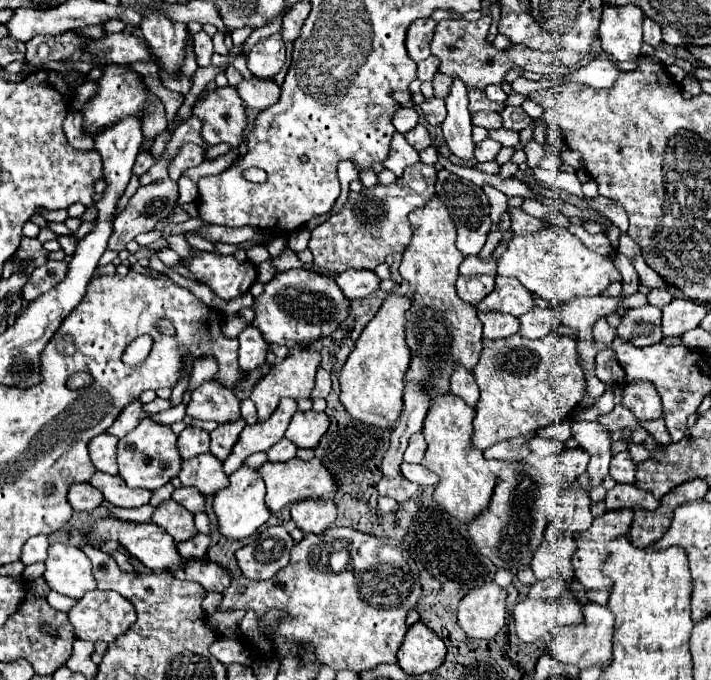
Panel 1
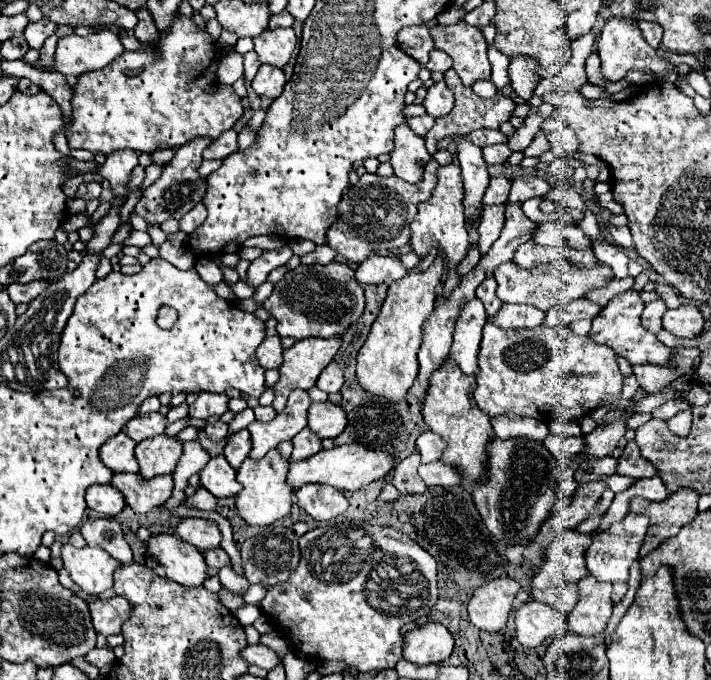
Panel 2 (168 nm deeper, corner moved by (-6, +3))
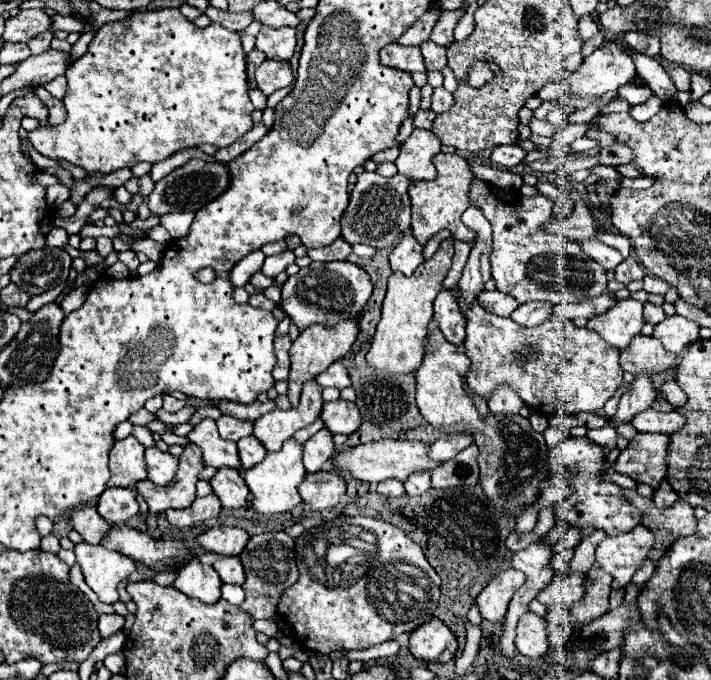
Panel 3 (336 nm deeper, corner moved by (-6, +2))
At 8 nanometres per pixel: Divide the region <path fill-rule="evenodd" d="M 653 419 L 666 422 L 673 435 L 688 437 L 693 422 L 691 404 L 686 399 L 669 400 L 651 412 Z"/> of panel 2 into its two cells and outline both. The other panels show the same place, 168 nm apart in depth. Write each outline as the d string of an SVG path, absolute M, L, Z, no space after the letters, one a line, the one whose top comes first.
M686 399L669 400L667 403L662 404L662 406L655 408L651 412L651 416L653 419L657 419L658 422L667 422L667 420L676 416L676 413L684 411L691 411L691 404Z
M684 411L680 413L676 413L676 416L667 420L667 425L669 431L673 432L673 435L688 437L688 433L690 432L691 425L693 422L692 412Z

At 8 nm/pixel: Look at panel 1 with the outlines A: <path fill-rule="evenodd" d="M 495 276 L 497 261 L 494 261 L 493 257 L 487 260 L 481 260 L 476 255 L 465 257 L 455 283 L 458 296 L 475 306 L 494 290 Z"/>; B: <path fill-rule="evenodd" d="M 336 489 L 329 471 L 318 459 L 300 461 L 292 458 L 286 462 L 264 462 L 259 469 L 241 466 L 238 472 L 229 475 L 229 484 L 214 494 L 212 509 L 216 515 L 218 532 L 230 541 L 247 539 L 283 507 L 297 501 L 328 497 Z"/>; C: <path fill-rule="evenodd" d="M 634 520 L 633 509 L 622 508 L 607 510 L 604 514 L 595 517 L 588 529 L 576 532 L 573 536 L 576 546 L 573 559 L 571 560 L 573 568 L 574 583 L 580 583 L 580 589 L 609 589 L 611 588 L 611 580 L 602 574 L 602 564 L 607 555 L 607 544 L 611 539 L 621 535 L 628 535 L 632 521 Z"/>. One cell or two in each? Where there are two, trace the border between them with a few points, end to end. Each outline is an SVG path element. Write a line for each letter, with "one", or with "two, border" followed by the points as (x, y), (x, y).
A: two, border (459, 275), (487, 273), (494, 276)
B: two, border (256, 470), (265, 487), (265, 506), (271, 513)
C: one

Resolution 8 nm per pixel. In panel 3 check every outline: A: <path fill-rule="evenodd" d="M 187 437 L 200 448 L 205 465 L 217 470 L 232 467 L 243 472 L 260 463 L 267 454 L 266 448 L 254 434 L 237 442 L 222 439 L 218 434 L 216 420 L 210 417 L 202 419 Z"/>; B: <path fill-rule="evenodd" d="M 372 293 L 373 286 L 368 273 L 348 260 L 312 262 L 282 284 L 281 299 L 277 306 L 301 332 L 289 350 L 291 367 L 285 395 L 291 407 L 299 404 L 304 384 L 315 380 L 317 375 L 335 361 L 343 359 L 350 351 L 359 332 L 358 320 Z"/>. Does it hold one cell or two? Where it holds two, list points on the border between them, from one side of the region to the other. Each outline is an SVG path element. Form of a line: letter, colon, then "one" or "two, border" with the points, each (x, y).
A: two, border (237, 442), (237, 457), (243, 469)
B: two, border (357, 321), (353, 318), (340, 320), (328, 327), (317, 323), (300, 331)

